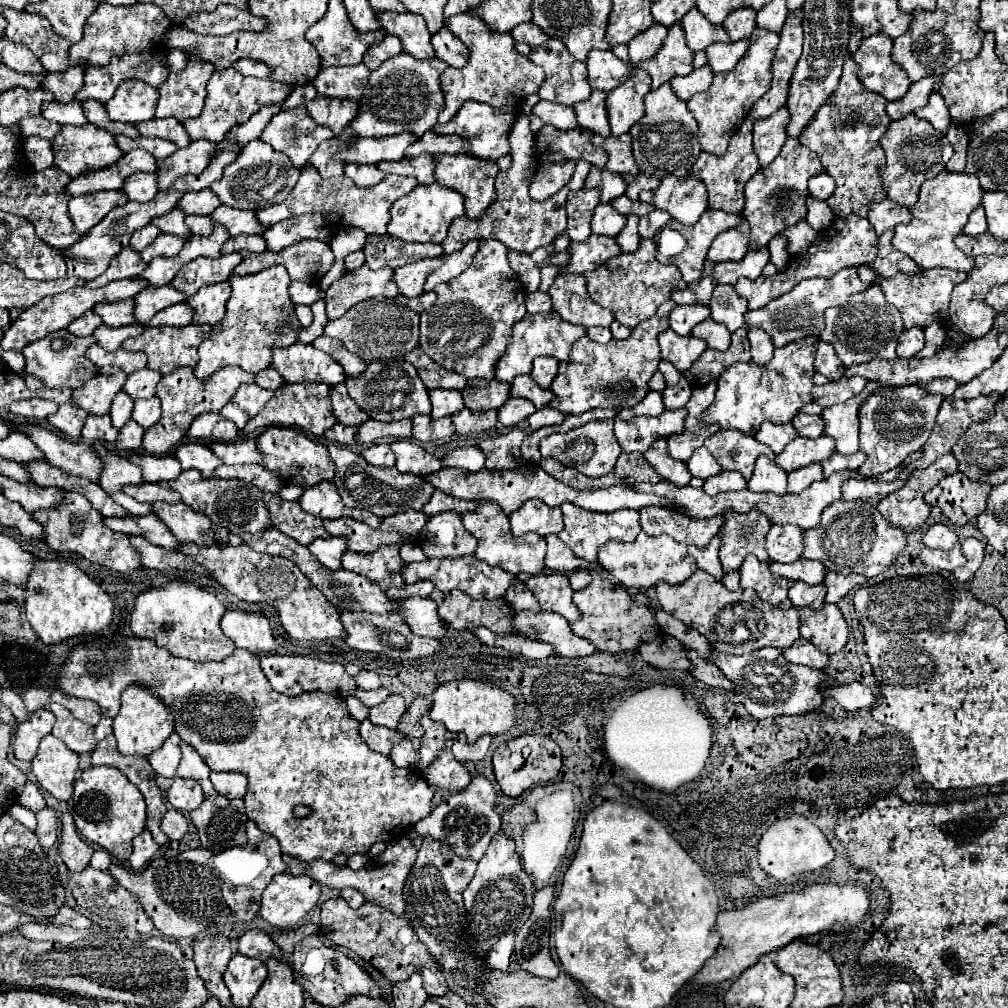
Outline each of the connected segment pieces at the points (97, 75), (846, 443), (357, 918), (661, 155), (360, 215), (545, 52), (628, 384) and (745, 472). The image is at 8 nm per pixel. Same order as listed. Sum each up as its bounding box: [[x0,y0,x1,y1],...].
[[76,50,170,104],[822,382,892,454],[320,896,448,996],[630,82,700,178],[256,166,418,234],[530,38,592,106],[550,300,674,416],[704,430,776,480]]

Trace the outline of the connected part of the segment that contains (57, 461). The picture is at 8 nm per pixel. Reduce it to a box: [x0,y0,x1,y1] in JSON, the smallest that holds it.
[10,424,102,482]

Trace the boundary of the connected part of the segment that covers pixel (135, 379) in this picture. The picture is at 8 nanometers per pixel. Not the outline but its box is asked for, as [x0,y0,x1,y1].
[122,368,162,398]

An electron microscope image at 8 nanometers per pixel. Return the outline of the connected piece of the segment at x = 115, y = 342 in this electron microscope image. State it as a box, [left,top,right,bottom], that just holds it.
[94,324,144,352]

